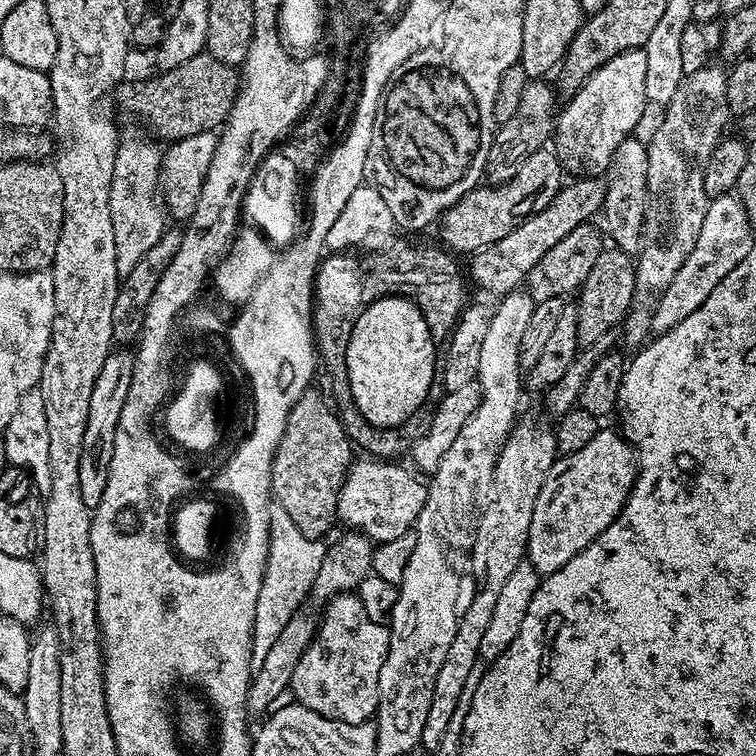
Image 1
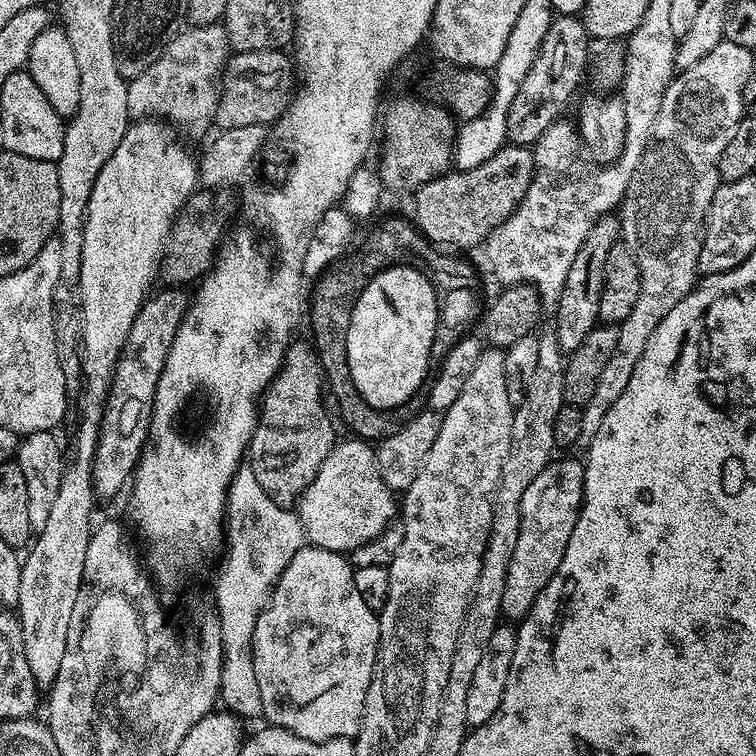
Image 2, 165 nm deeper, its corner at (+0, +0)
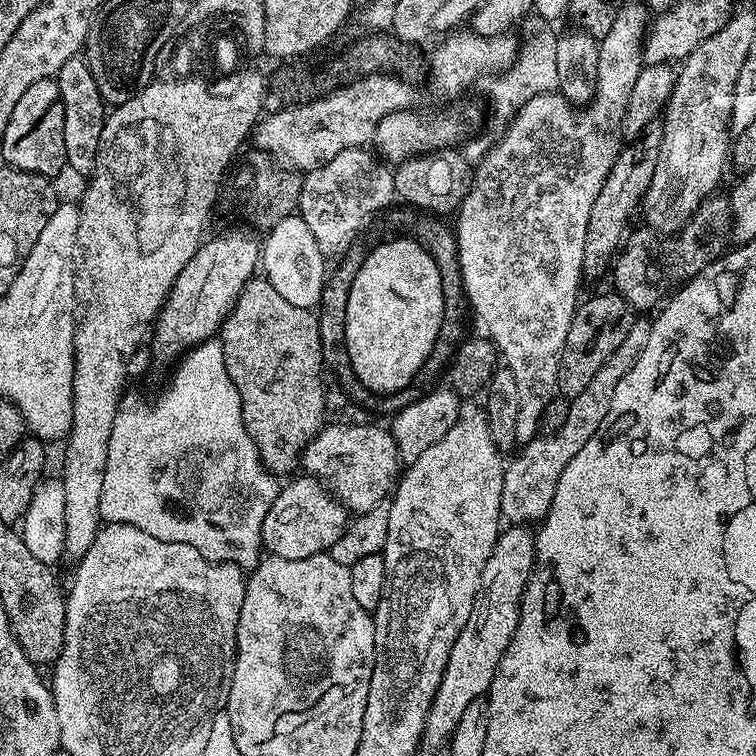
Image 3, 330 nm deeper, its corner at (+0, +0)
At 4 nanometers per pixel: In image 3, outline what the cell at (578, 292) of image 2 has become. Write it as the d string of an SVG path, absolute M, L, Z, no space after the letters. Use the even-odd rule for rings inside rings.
M659 119L652 120L642 130L642 134L631 137L621 147L618 158L606 178L602 182L602 190L598 190L598 198L594 198L594 206L590 209L590 222L586 226L586 246L582 266L583 275L596 280L609 271L614 255L625 241L628 222L632 214L641 207L646 190L650 190L650 181L654 178L654 166L658 166L658 153L662 150L663 123Z

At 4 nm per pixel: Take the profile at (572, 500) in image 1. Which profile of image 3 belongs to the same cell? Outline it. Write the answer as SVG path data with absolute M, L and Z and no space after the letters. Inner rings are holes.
M508 526L496 540L486 566L482 566L482 578L474 594L474 606L470 606L470 618L462 626L462 634L454 638L442 682L434 694L434 702L426 714L426 726L420 739L419 751L436 752L452 739L458 726L458 718L470 702L481 699L494 682L498 662L506 654L506 646L514 638L520 621L520 603L528 585L528 579L536 568L536 537L528 526Z

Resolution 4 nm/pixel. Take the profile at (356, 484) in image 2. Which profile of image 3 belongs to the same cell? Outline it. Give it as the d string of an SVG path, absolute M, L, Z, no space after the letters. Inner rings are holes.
M307 474L277 491L262 522L262 546L269 554L290 561L319 556L331 551L348 521L348 511L316 477Z

